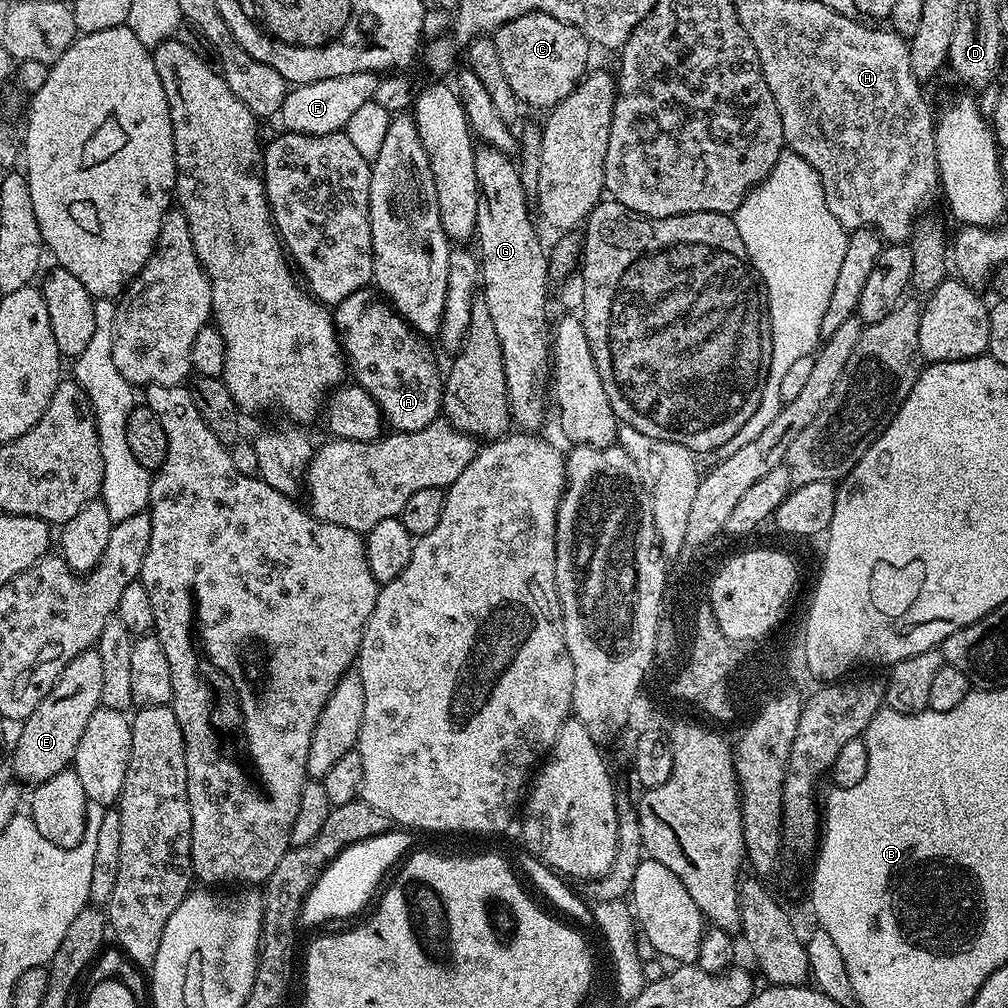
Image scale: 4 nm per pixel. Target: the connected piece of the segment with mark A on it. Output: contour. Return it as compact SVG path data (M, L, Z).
M371 287L360 288L350 294L350 298L335 305L334 319L351 379L353 376L356 379L353 381L364 388L370 398L376 400L376 405L383 413L385 425L392 432L417 432L438 419L444 403L444 381L442 368L440 372L435 358L432 357L432 348L428 345L431 343L416 329L411 328L383 295L377 294Z

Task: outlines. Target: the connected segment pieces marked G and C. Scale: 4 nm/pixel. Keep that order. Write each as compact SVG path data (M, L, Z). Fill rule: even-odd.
M480 146L476 148L476 157L474 158L474 174L478 178L478 190L480 191L480 201L478 202L478 218L476 219L476 231L474 233L474 244L480 247L478 251L478 263L480 266L479 279L482 281L482 299L486 306L490 306L490 318L494 321L494 330L498 330L498 342L502 342L502 358L504 359L504 369L506 370L506 390L508 391L508 408L512 411L512 424L517 429L525 433L532 434L544 424L544 384L546 386L546 377L550 372L550 320L548 324L548 280L550 273L548 270L549 253L544 252L540 245L540 236L536 233L536 228L532 225L532 220L528 217L529 195L524 191L520 178L520 170L517 163L505 152L500 152L497 148Z
M522 14L522 18L514 18L497 28L494 39L506 82L510 82L510 90L514 90L521 105L529 104L532 108L543 110L555 108L574 91L590 68L590 41L584 37L582 30L566 22L558 22L558 18L550 18L550 14Z

